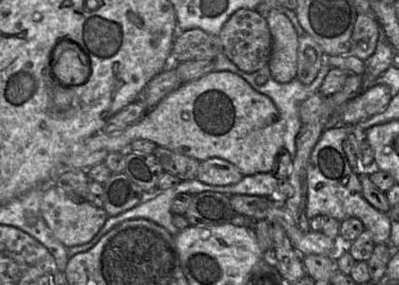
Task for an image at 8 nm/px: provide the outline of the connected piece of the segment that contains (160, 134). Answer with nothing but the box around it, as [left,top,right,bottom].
[66,71,285,176]

